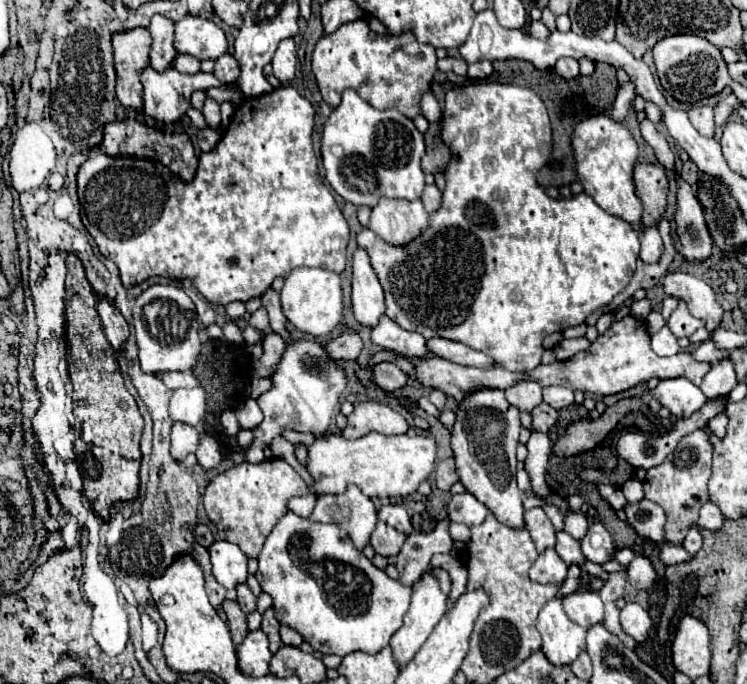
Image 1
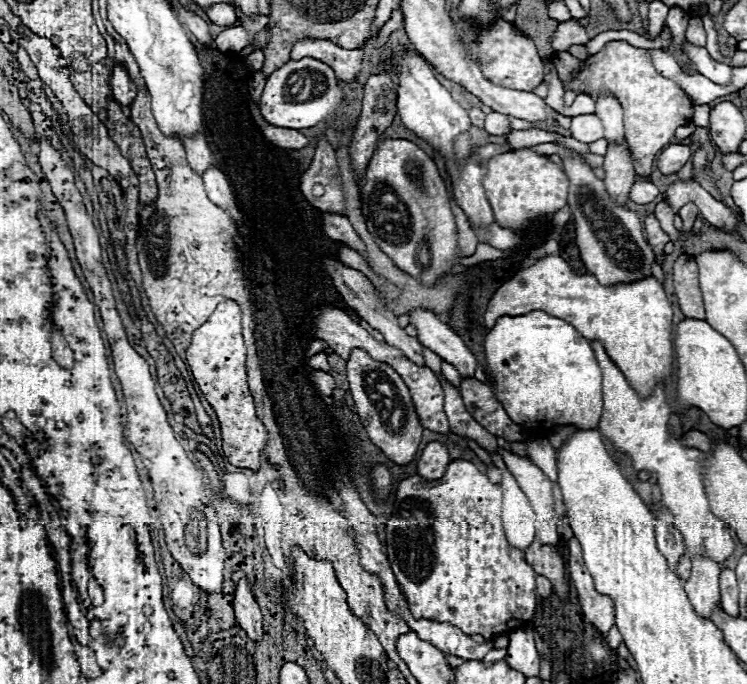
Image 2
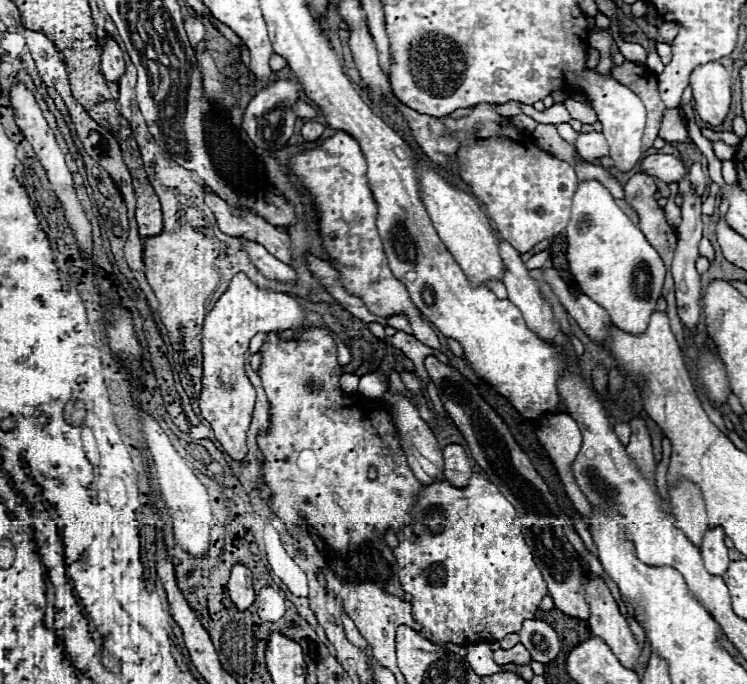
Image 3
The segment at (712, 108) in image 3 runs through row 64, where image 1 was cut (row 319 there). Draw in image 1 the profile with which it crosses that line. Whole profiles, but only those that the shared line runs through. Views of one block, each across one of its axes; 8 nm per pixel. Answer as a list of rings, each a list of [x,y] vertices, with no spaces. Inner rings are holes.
[[[670,272],[664,278],[664,292],[668,296],[676,296],[688,304],[688,310],[694,318],[706,322],[706,330],[714,332],[722,322],[722,306],[718,302],[716,292],[704,280],[684,274],[684,272]]]

